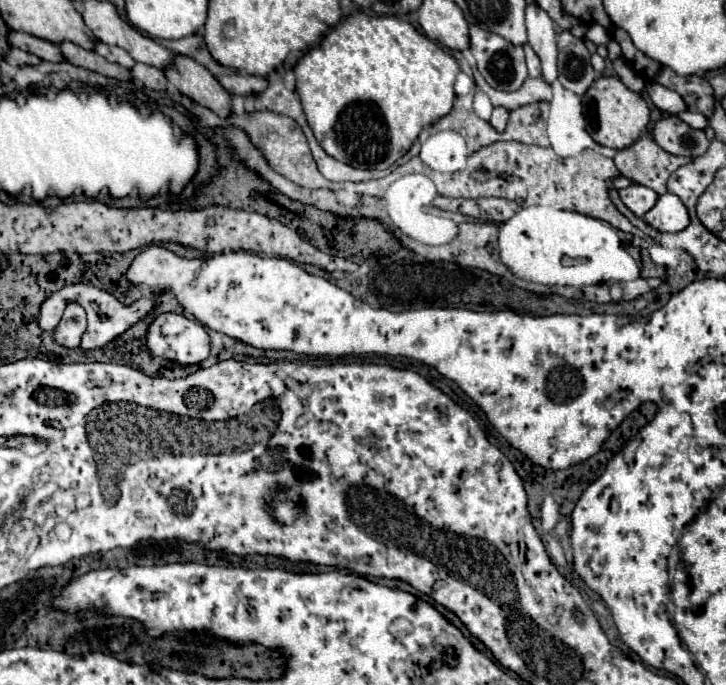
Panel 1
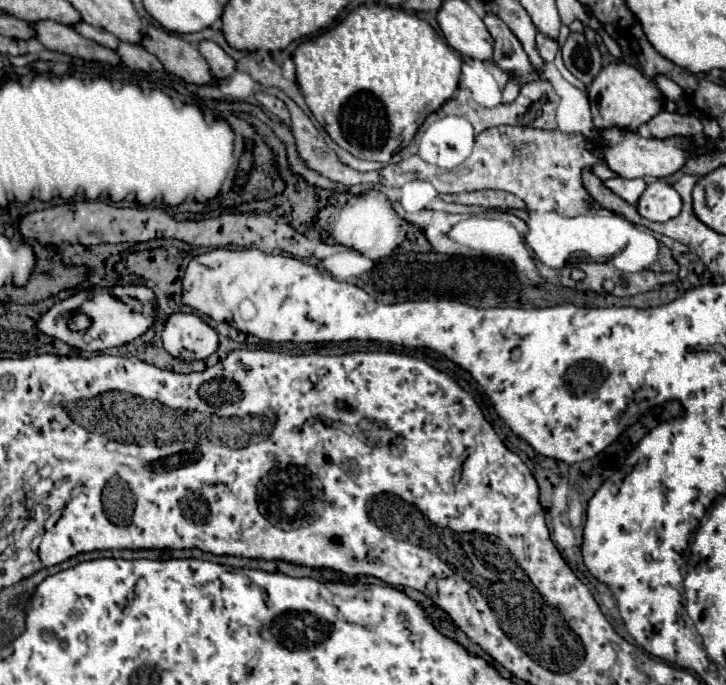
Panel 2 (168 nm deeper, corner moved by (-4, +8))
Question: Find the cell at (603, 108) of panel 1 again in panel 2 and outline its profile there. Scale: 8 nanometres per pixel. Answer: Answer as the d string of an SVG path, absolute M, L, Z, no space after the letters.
M610 62L588 86L592 120L598 130L620 128L634 132L640 124L646 124L654 114L662 110L662 94L654 88L654 82L644 78L640 70L624 62Z

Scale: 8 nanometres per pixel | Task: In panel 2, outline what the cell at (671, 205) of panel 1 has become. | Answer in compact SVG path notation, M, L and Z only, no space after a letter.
M660 180L648 182L644 194L638 200L638 212L640 216L654 220L654 222L668 222L676 218L682 210L682 198L680 194Z

